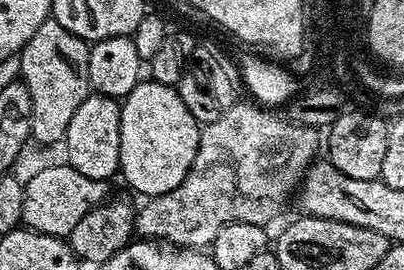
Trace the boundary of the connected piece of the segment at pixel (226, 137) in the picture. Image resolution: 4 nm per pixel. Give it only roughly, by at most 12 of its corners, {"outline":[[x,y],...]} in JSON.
{"outline":[[249,102],[204,123],[187,176],[138,235],[209,248],[268,227],[321,142]]}

